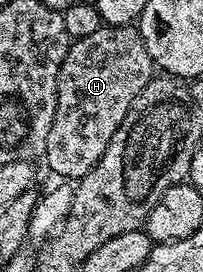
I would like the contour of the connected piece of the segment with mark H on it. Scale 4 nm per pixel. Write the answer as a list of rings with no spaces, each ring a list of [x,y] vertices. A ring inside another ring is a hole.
[[[102,25],[94,35],[85,35],[85,39],[71,42],[71,50],[59,68],[57,75],[57,99],[53,127],[49,127],[45,162],[59,179],[78,179],[83,177],[101,159],[105,147],[113,139],[117,127],[125,119],[129,107],[141,95],[141,91],[151,82],[157,66],[151,60],[149,51],[141,39],[138,28],[129,25]]]

